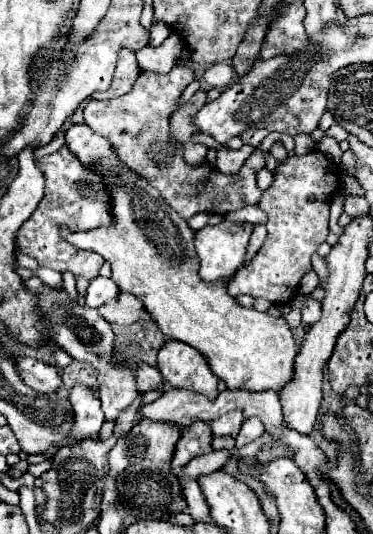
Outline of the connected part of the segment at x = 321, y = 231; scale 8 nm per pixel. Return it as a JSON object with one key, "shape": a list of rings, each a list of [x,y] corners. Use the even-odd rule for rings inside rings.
{"shape":[[[313,151],[303,157],[289,157],[279,163],[273,173],[273,183],[259,201],[259,207],[267,213],[267,237],[255,257],[241,267],[229,281],[229,295],[241,293],[251,297],[263,297],[273,305],[285,305],[293,299],[297,285],[305,273],[313,269],[311,255],[319,243],[329,235],[329,201],[341,189],[341,169],[329,163],[321,153]]]}

